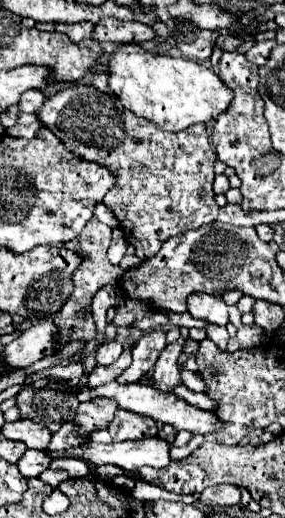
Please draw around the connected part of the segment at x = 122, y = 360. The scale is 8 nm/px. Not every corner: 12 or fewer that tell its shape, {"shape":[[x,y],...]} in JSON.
{"shape":[[130,350],[110,366],[96,366],[86,386],[112,382],[130,364]]}

